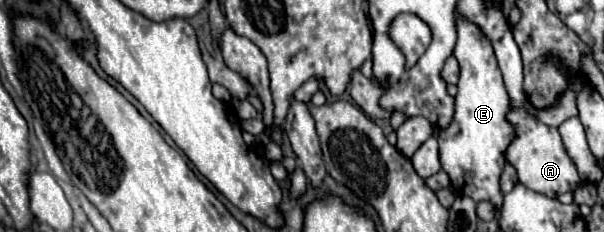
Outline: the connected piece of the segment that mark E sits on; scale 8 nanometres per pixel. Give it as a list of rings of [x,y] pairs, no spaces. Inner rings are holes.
[[[457,18],[457,46],[455,58],[461,66],[459,92],[455,96],[455,116],[453,122],[439,132],[439,160],[441,168],[451,176],[451,184],[463,196],[471,196],[475,202],[491,200],[495,210],[503,206],[503,192],[499,188],[499,178],[505,166],[505,152],[515,130],[507,120],[511,108],[511,98],[507,96],[503,76],[499,72],[493,48],[485,34],[465,18]]]

